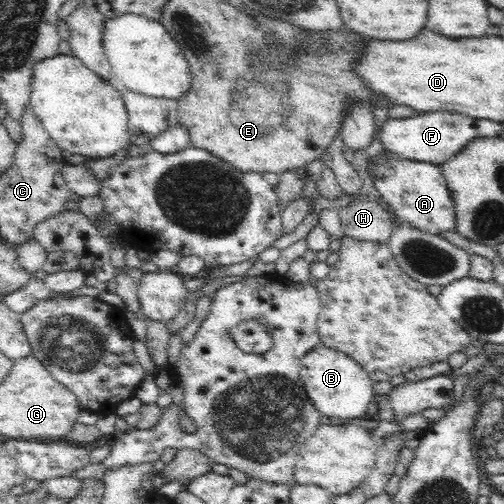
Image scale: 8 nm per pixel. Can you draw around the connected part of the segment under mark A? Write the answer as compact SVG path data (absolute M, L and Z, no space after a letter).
M388 152L373 156L368 163L374 186L399 220L438 236L455 230L455 204L439 165L400 159Z

